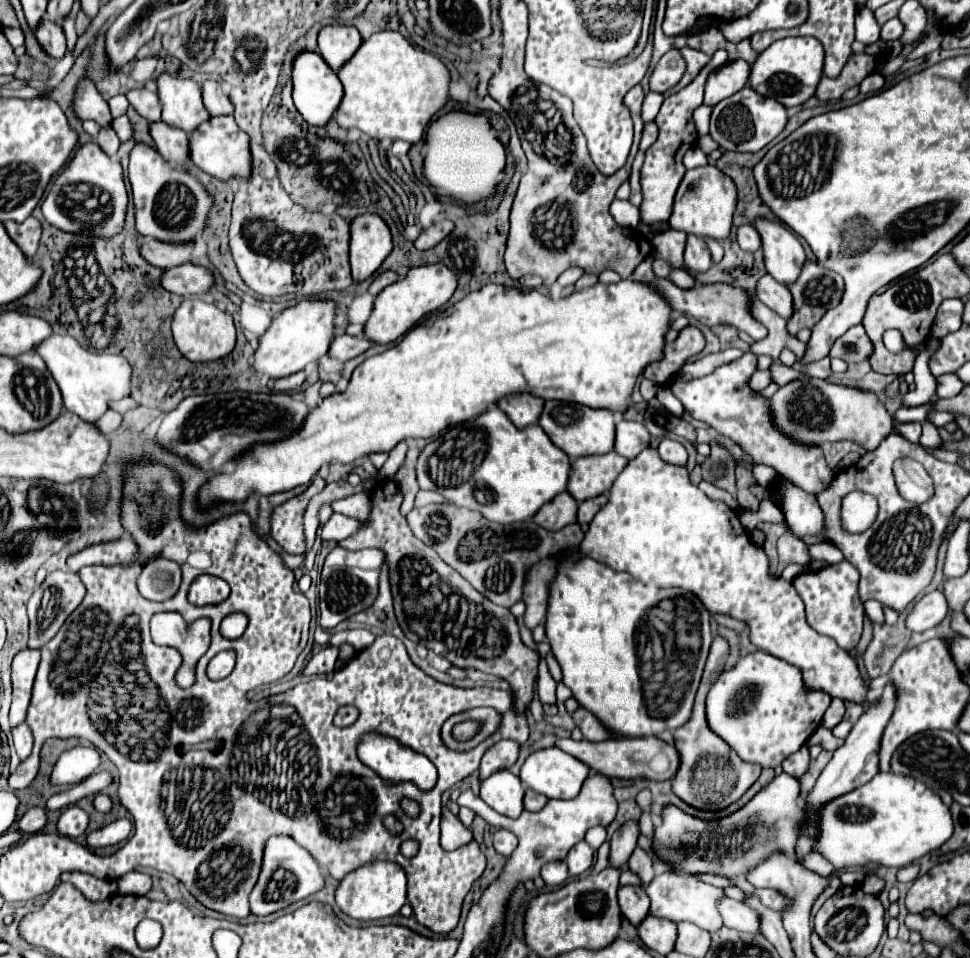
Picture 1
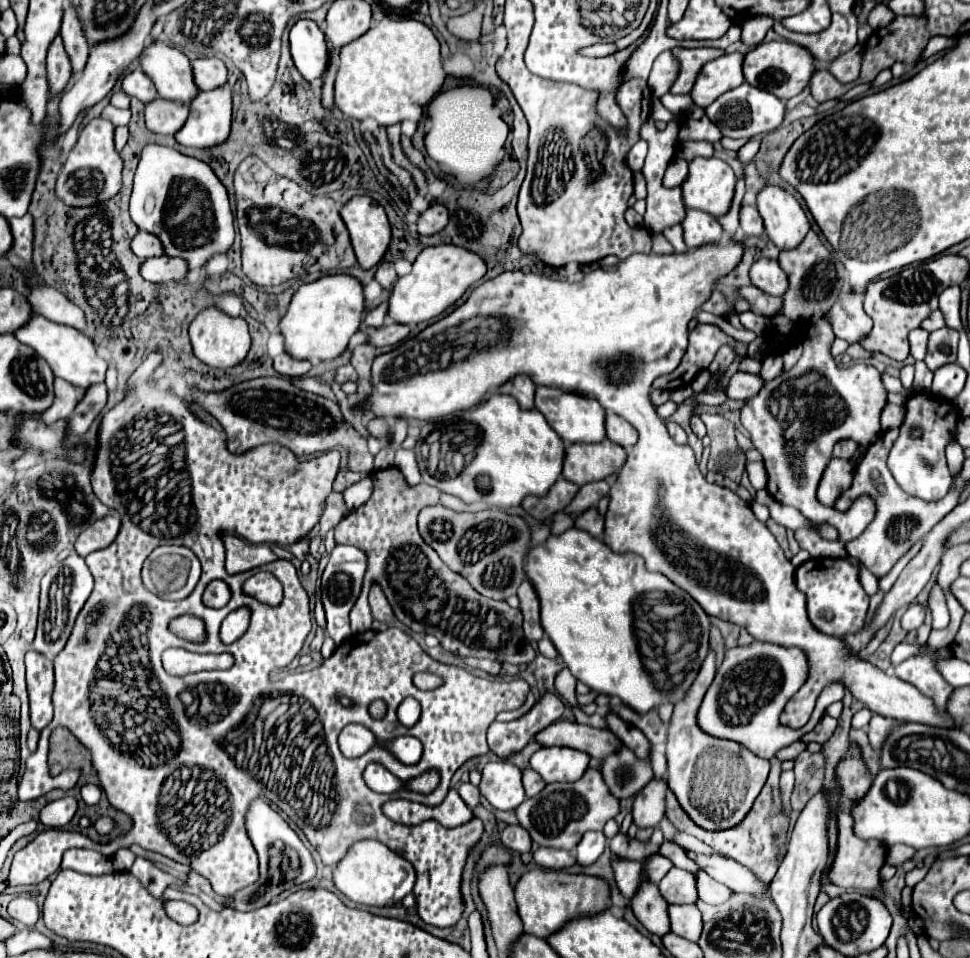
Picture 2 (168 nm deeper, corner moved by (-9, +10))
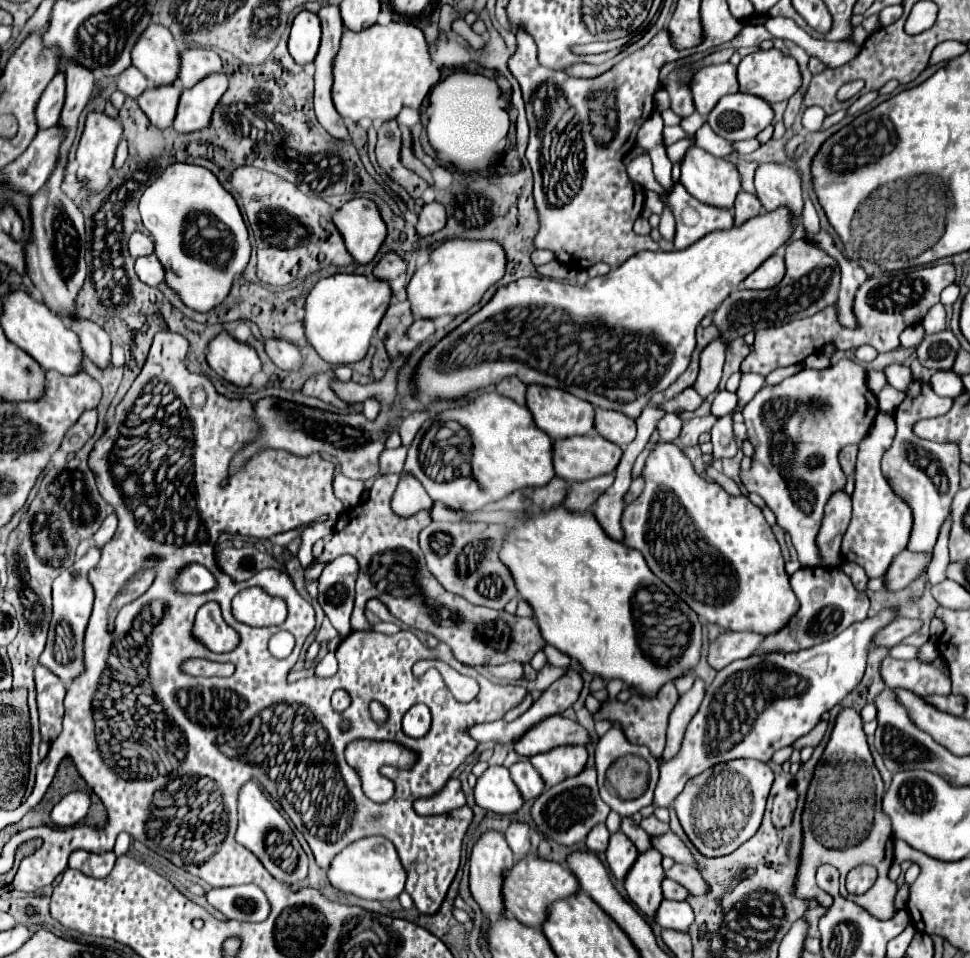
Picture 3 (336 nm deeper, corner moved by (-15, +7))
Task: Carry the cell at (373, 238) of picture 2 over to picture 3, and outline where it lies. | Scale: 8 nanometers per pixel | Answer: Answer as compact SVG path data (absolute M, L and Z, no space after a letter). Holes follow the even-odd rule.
M364 197L352 199L334 213L332 221L344 237L344 245L354 261L362 265L370 263L386 237L386 223L376 203Z

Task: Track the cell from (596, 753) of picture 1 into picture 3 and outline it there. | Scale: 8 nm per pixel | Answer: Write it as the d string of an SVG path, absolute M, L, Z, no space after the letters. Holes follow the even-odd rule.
M552 715L532 725L532 729L528 729L528 733L516 739L512 747L518 755L532 757L536 753L544 753L560 745L588 745L588 743L590 737L582 725L562 715Z

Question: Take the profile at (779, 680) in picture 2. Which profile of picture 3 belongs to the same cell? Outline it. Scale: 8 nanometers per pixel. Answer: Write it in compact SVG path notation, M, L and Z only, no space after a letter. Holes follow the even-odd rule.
M884 609L876 617L868 617L856 625L850 625L834 639L814 645L812 649L804 649L798 653L770 653L762 657L752 655L748 659L734 661L722 671L718 671L712 685L706 689L706 697L698 713L692 717L686 729L678 755L660 765L660 781L654 793L654 807L670 807L670 803L678 797L684 785L692 777L704 773L704 769L732 759L756 759L766 763L770 761L774 751L792 745L798 737L812 731L812 727L820 721L820 715L830 711L860 683L866 669L866 655L872 645L872 637L894 617L896 613L892 609Z

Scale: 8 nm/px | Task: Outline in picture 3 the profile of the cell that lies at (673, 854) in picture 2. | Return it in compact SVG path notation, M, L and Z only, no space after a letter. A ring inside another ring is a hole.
M656 849L638 853L634 867L626 873L626 879L624 879L628 899L648 917L654 917L656 909L662 903L662 889L660 889L662 865L660 861L662 861L662 855Z

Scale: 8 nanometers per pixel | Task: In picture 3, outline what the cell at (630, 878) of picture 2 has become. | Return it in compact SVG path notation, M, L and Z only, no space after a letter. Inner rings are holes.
M616 831L610 835L610 845L606 849L606 861L618 881L624 881L636 857L638 857L638 849L632 845L632 841L628 841L628 837L624 837L622 831Z

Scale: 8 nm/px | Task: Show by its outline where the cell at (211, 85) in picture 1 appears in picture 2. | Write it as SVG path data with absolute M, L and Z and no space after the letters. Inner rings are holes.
M198 58L192 62L194 82L200 90L214 90L218 86L226 86L228 72L222 60L218 58Z

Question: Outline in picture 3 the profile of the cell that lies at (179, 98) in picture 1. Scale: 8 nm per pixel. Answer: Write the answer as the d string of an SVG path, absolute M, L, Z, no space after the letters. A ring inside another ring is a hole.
M160 23L148 25L140 41L132 47L132 65L140 69L150 85L174 83L180 69L180 55L172 33Z

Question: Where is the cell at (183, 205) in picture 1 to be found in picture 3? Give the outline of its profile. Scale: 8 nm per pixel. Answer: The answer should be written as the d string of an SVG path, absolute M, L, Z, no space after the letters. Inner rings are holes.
M174 163L140 199L144 227L154 239L154 253L166 271L166 285L180 301L200 313L218 307L250 261L248 229L234 197L204 167Z

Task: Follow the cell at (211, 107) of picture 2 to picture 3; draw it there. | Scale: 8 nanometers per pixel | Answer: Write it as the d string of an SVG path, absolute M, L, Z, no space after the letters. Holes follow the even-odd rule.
M224 73L208 75L192 89L184 89L172 127L180 133L192 133L210 125L212 111L224 95L224 89L228 89L228 77Z

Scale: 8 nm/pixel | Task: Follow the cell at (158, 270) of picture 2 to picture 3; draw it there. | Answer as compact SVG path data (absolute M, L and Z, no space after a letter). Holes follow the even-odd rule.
M152 253L148 257L136 259L136 275L146 285L158 285L164 281L164 267L160 265L158 257Z

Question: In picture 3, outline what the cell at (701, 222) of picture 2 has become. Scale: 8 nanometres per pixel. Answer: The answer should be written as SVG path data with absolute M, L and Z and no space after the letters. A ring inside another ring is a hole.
M676 183L674 191L668 195L668 205L676 217L676 249L686 249L704 235L718 229L730 229L734 225L732 211L696 201L680 183Z

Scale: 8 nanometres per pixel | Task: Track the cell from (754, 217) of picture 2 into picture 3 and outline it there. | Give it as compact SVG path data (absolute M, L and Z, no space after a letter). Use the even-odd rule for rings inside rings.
M740 191L734 201L734 225L742 225L744 221L762 213L762 205L756 195Z

